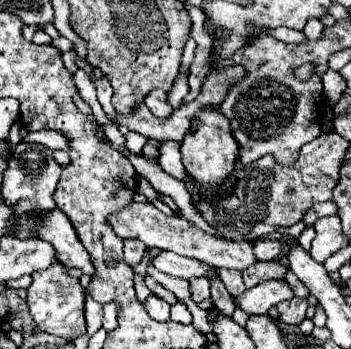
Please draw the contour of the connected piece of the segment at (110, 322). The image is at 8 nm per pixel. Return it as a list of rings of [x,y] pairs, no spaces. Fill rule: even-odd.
[[[105,303],[103,305],[103,329],[113,331],[117,327],[117,315],[119,315],[119,303]]]

